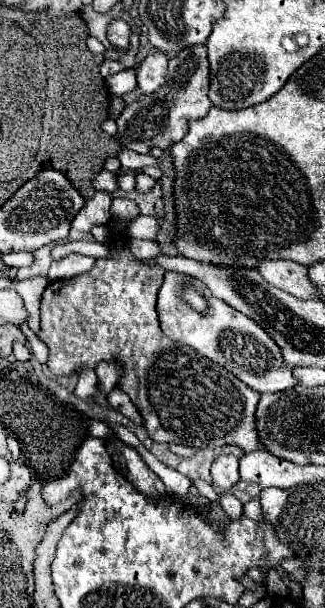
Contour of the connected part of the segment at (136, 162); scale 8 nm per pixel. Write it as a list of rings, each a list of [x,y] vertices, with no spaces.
[[[127,149],[119,153],[119,161],[121,161],[121,167],[131,169],[131,171],[139,171],[145,165],[157,165],[155,157],[151,157],[151,155],[139,155],[139,153],[133,153],[133,151],[127,151]]]

